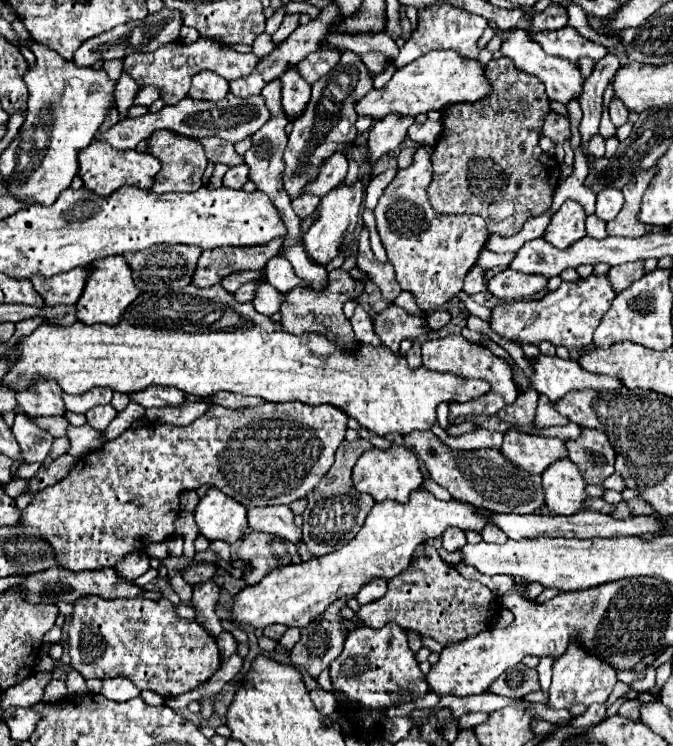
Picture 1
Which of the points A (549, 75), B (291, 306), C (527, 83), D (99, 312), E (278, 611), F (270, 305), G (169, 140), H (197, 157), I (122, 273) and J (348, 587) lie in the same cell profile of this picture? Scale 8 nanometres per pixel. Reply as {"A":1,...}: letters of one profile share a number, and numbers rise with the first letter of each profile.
{"A":1,"B":2,"C":3,"D":4,"E":5,"F":6,"G":7,"H":7,"I":4,"J":5}

